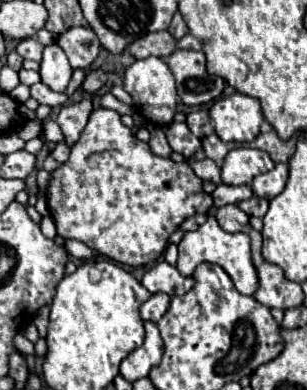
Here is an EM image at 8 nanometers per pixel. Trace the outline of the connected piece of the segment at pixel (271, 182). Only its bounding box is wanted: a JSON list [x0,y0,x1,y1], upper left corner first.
[251,163,289,199]

